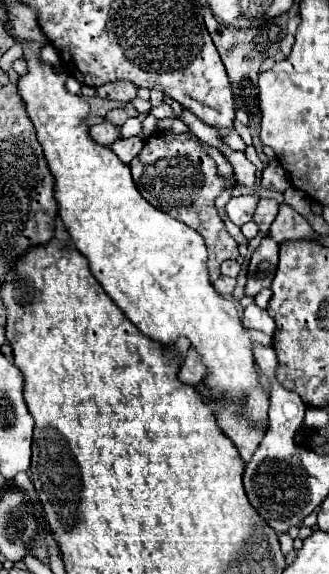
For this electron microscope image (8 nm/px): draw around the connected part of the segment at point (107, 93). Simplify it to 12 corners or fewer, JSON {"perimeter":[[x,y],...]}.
{"perimeter":[[131,82],[97,88],[99,98],[131,102],[137,88]]}

